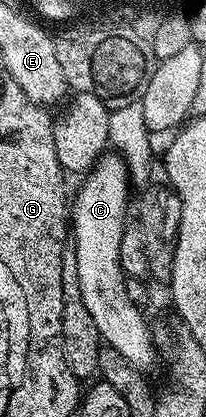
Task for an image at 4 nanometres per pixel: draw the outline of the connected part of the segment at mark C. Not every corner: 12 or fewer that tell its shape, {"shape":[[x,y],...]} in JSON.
{"shape":[[103,153],[72,199],[80,297],[103,344],[149,372],[154,337],[128,298],[132,192]]}

